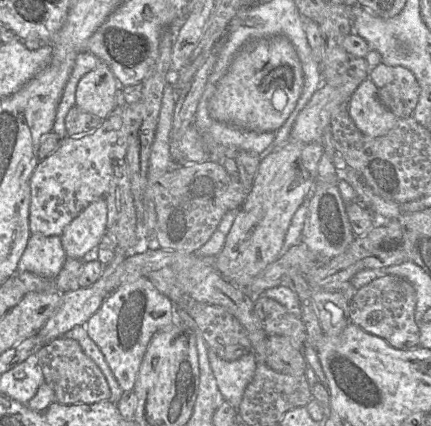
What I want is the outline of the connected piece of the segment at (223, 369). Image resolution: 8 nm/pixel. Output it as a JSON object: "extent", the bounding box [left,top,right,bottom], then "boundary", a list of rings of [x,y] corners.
{"extent":[208,349,258,410],"boundary":[[[208,349],[208,358],[224,400],[238,410],[244,391],[254,376],[258,357],[249,352],[237,360],[225,361]]]}

